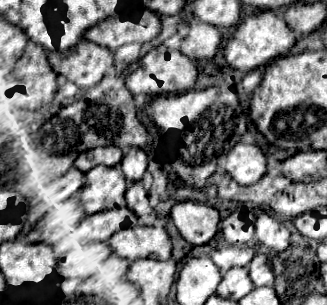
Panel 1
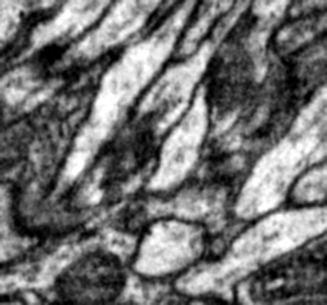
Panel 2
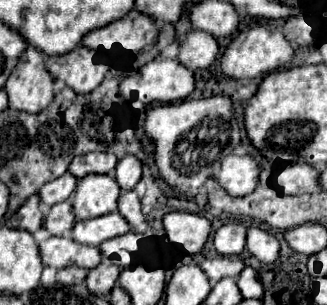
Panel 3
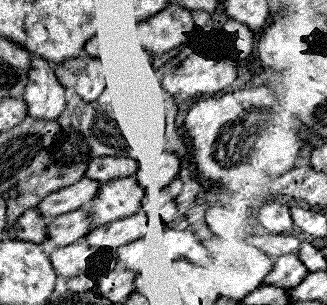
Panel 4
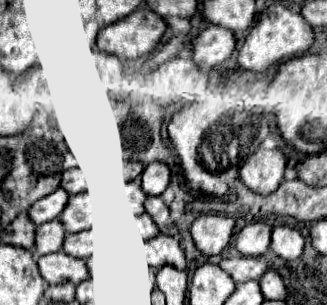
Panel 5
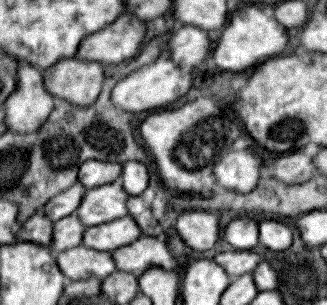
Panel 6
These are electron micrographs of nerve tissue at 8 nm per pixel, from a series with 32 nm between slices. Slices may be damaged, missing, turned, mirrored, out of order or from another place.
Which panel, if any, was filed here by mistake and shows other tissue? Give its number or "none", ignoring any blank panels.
2

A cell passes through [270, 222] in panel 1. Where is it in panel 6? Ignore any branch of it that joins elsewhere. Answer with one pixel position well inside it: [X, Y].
[274, 235]

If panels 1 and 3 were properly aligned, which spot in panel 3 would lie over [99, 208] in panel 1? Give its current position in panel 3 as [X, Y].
[93, 212]

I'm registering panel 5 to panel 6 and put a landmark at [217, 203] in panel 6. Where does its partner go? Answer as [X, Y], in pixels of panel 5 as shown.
[236, 207]

